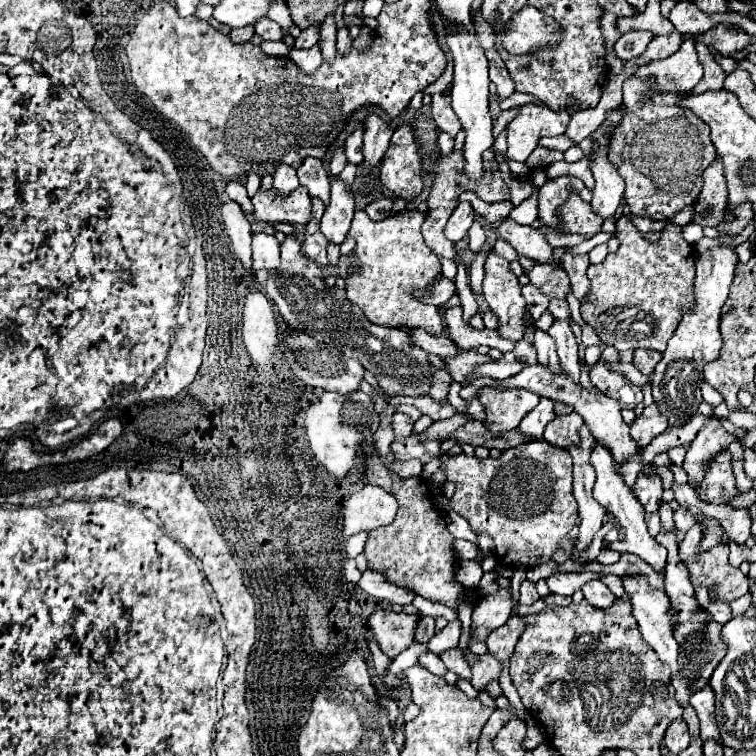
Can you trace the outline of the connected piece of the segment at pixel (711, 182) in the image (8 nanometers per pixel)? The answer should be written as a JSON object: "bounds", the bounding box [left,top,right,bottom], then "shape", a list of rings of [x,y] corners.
{"bounds":[693,157,727,227],"shape":[[[719,157],[703,173],[703,189],[695,205],[693,223],[705,227],[715,227],[727,205],[727,179],[723,177],[723,163]]]}

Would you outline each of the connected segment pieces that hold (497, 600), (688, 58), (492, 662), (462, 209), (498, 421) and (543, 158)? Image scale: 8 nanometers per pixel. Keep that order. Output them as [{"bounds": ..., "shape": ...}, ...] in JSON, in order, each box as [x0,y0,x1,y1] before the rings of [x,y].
[{"bounds":[473,587,515,641],"shape":[[[499,587],[495,593],[485,595],[473,611],[473,631],[479,641],[485,641],[487,633],[505,625],[515,605],[511,587]]]},{"bounds":[635,39,703,91],"shape":[[[687,39],[683,41],[677,53],[667,59],[639,67],[635,75],[645,81],[657,83],[663,91],[673,91],[673,89],[687,91],[701,81],[703,67],[698,61],[694,43]]]},{"bounds":[469,653,501,691],"shape":[[[483,653],[479,655],[479,661],[475,665],[469,665],[471,669],[471,685],[479,691],[483,691],[491,681],[499,681],[501,677],[501,663],[491,655],[491,653]]]},{"bounds":[445,201,475,243],"shape":[[[461,201],[461,203],[457,205],[457,209],[453,211],[453,215],[449,217],[449,221],[447,221],[445,237],[447,237],[449,241],[457,243],[459,239],[463,239],[463,237],[467,235],[467,231],[469,231],[469,227],[471,227],[473,219],[475,219],[475,211],[471,209],[469,203]]]},{"bounds":[479,387,539,433],"shape":[[[483,387],[479,401],[487,413],[483,421],[487,429],[491,429],[491,433],[507,433],[515,429],[531,409],[535,409],[539,397],[525,389],[497,391],[491,387]]]},{"bounds":[526,146,564,169],"shape":[[[537,146],[526,160],[526,165],[530,169],[536,169],[538,167],[545,167],[555,161],[561,161],[563,159],[564,153],[557,150],[550,150],[542,146]]]}]

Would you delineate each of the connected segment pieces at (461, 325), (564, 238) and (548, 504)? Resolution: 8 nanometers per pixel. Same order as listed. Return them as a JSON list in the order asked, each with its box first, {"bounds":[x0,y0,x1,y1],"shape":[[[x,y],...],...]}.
[{"bounds":[443,307,515,353],"shape":[[[461,307],[447,309],[443,313],[443,321],[447,325],[449,339],[453,339],[455,345],[459,345],[465,351],[467,349],[475,349],[479,345],[487,345],[487,347],[495,347],[495,349],[507,353],[511,347],[515,347],[511,341],[505,341],[503,337],[499,337],[499,333],[495,333],[491,329],[477,331],[477,329],[469,327],[461,317]]]},{"bounds":[540,219,587,248],"shape":[[[540,219],[540,230],[545,235],[547,242],[554,248],[565,248],[579,245],[583,241],[587,240],[585,235],[579,234],[563,234],[559,235],[550,230],[546,224]]]},{"bounds":[391,433,577,568],"shape":[[[411,433],[409,437],[395,439],[391,443],[391,453],[399,461],[417,457],[423,463],[429,463],[433,457],[441,457],[441,463],[447,471],[447,479],[455,483],[455,495],[451,497],[453,511],[465,517],[465,521],[471,525],[475,533],[489,533],[495,539],[495,557],[499,563],[505,563],[505,565],[523,563],[526,568],[543,563],[545,557],[549,559],[549,549],[557,549],[559,541],[573,529],[577,519],[577,505],[571,493],[573,463],[571,463],[571,455],[565,449],[553,447],[547,441],[531,441],[531,443],[505,449],[499,459],[491,459],[491,457],[477,459],[467,455],[457,455],[457,457],[441,455],[439,447],[441,447],[441,441],[429,439],[421,433]]]}]

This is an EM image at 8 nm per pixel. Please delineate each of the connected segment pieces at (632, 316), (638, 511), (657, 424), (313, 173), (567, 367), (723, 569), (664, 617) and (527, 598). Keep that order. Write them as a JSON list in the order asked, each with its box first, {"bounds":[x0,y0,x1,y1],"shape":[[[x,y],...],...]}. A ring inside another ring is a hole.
[{"bounds":[581,216,695,351],"shape":[[[626,216],[616,221],[616,230],[621,247],[609,253],[603,263],[589,265],[591,291],[587,303],[581,305],[583,321],[593,327],[605,345],[613,345],[617,351],[639,347],[665,351],[683,313],[695,305],[695,297],[691,297],[695,251],[681,237],[677,225],[667,225],[665,237],[655,243],[647,243]]]},{"bounds":[591,443,667,575],"shape":[[[597,443],[597,447],[591,451],[591,465],[595,469],[595,487],[593,487],[593,497],[595,501],[599,501],[609,513],[613,513],[621,527],[625,529],[625,541],[615,541],[615,543],[609,543],[607,547],[613,549],[613,551],[619,551],[619,553],[633,553],[637,555],[639,559],[643,559],[647,565],[651,565],[659,575],[665,573],[665,559],[667,559],[667,549],[663,545],[659,545],[657,541],[653,541],[653,537],[649,537],[647,533],[647,523],[643,519],[643,507],[639,505],[639,501],[635,499],[635,495],[631,493],[631,489],[625,485],[625,481],[621,479],[621,475],[617,473],[615,469],[615,461],[611,457],[611,453]]]},{"bounds":[631,403,667,447],"shape":[[[651,403],[649,407],[645,407],[641,417],[637,417],[635,423],[631,425],[631,437],[637,441],[639,447],[645,447],[651,443],[653,437],[663,433],[665,429],[667,429],[667,419],[659,411],[659,405]]]},{"bounds":[297,157,331,207],"shape":[[[307,157],[303,161],[303,165],[297,169],[297,175],[299,175],[299,183],[303,187],[307,187],[309,197],[321,199],[323,205],[327,207],[329,193],[331,193],[331,183],[329,183],[329,173],[325,171],[323,163],[319,159]]]},{"bounds":[547,321,581,383],"shape":[[[555,321],[547,333],[557,343],[557,355],[559,355],[563,373],[569,375],[573,379],[573,383],[579,383],[581,367],[579,367],[579,357],[577,357],[577,341],[571,333],[569,321]]]},{"bounds":[679,527,749,603],"shape":[[[691,527],[685,533],[685,539],[679,545],[679,557],[687,565],[687,571],[689,571],[689,577],[691,577],[691,583],[695,585],[695,589],[699,585],[707,587],[711,603],[715,603],[715,601],[733,601],[733,599],[739,599],[741,595],[745,595],[749,591],[749,579],[737,567],[731,567],[729,547],[727,545],[717,545],[717,547],[713,547],[709,551],[701,551],[699,549],[701,539],[703,539],[701,527]],[[711,591],[715,593],[715,597],[711,597]]]},{"bounds":[621,575,679,673],"shape":[[[625,575],[621,577],[623,581],[623,589],[625,593],[629,595],[631,599],[631,613],[633,617],[637,619],[637,625],[639,625],[639,631],[643,635],[643,639],[653,647],[653,651],[657,653],[657,657],[671,667],[673,673],[679,671],[679,663],[677,663],[677,657],[679,657],[679,651],[677,651],[677,641],[673,637],[673,625],[671,625],[671,619],[673,619],[673,613],[669,609],[669,597],[665,595],[665,591],[661,589],[653,589],[647,581],[645,575]]]},{"bounds":[519,581,539,605],"shape":[[[523,581],[521,583],[521,587],[519,587],[519,591],[521,591],[521,603],[523,605],[531,605],[531,603],[535,603],[535,599],[539,597],[539,593],[537,593],[537,589],[535,589],[535,583],[531,583],[531,581]]]}]

